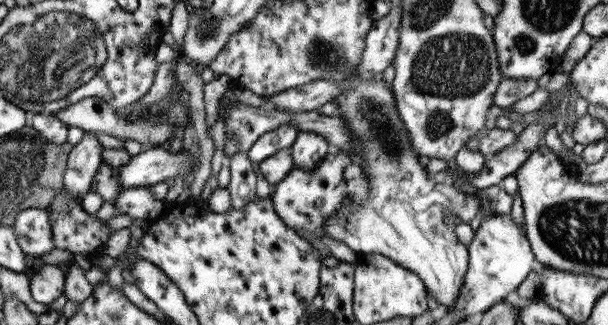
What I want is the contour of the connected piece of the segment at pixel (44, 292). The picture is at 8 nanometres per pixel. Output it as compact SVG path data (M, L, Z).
M43 265L31 276L32 298L41 306L63 293L65 271L56 265Z

